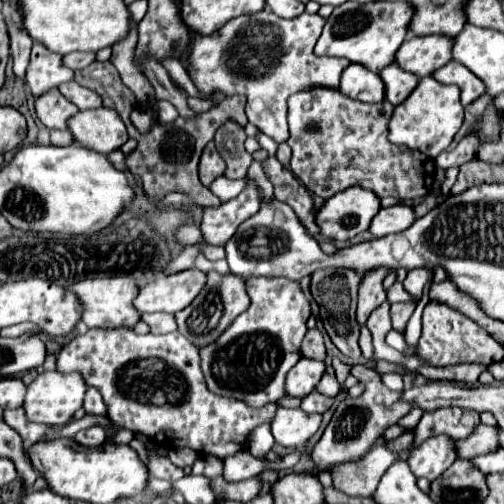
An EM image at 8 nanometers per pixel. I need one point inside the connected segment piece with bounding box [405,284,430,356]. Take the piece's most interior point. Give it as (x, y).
(414, 326)

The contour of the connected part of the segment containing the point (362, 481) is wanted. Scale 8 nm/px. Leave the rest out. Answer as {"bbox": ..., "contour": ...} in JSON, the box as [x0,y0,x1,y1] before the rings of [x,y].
{"bbox":[332,444,394,496],"contour":[[[378,444],[366,454],[366,458],[362,458],[362,462],[332,468],[334,488],[348,496],[372,496],[378,488],[382,474],[394,460],[394,454],[382,444]]]}

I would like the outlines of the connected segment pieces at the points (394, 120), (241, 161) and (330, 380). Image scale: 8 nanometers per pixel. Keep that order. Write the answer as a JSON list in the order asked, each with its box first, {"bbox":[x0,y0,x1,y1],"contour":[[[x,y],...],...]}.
[{"bbox":[388,76,464,158],"contour":[[[432,76],[420,78],[418,86],[412,94],[394,108],[390,124],[388,124],[388,138],[394,144],[404,144],[408,148],[420,150],[426,156],[436,158],[442,150],[450,146],[456,132],[464,122],[464,106],[460,104],[460,90],[454,84],[436,82]]]},{"bbox":[214,122,252,178],"contour":[[[236,122],[222,124],[222,128],[218,128],[214,134],[216,150],[226,160],[226,176],[230,178],[244,178],[248,166],[252,164],[252,156],[244,150],[244,140],[244,128]]]},{"bbox":[316,374,338,396],"contour":[[[324,374],[324,378],[318,382],[316,390],[318,390],[320,394],[326,394],[326,396],[336,396],[336,394],[338,394],[338,382],[336,382],[336,376]]]}]

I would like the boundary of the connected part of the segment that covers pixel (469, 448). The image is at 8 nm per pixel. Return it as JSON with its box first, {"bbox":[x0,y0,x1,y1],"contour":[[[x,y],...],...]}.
{"bbox":[456,424,500,458],"contour":[[[480,424],[472,436],[468,436],[466,440],[456,440],[458,446],[458,456],[460,458],[476,458],[482,454],[490,454],[496,452],[500,448],[498,442],[498,428],[496,426],[484,426]]]}

